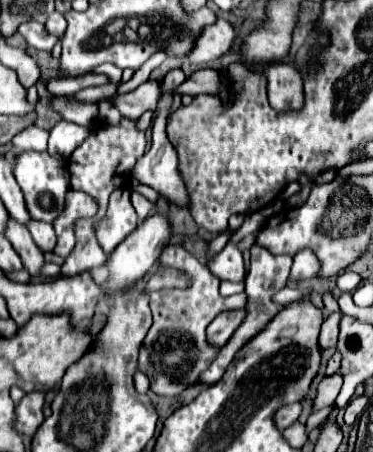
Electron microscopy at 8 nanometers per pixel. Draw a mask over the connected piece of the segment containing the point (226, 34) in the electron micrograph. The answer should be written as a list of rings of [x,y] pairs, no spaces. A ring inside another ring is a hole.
[[[216,19],[216,23],[202,29],[200,37],[192,45],[188,53],[188,63],[192,65],[206,65],[228,53],[236,41],[236,31],[226,19]]]

